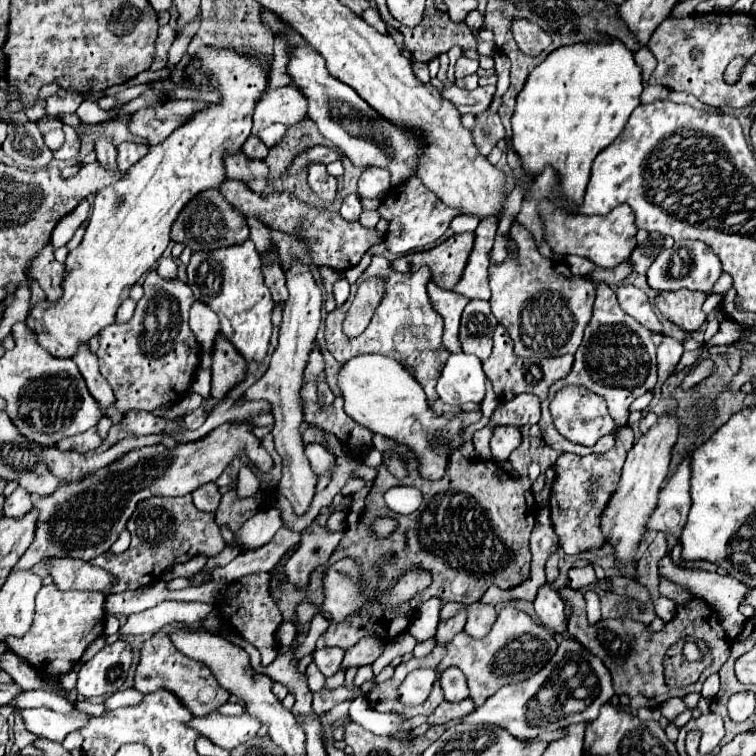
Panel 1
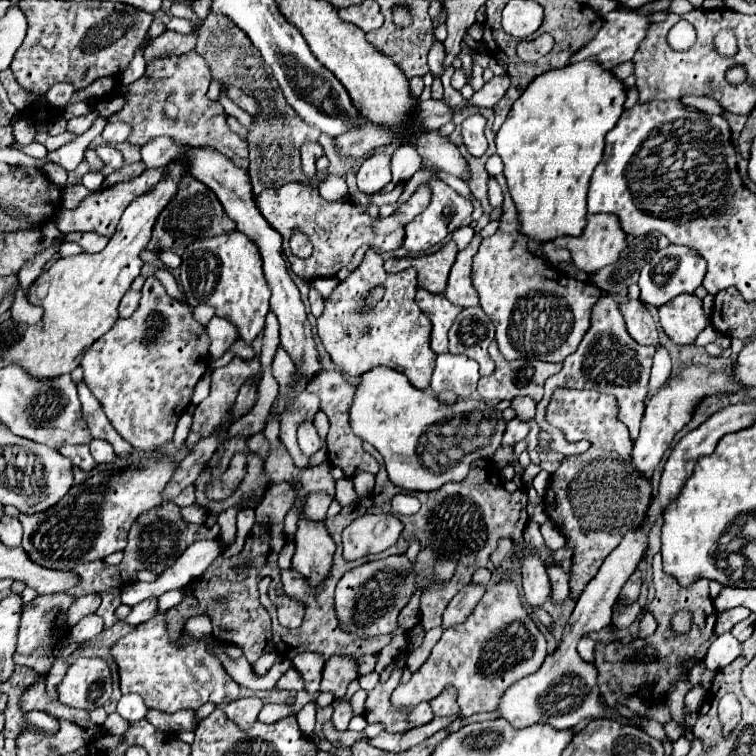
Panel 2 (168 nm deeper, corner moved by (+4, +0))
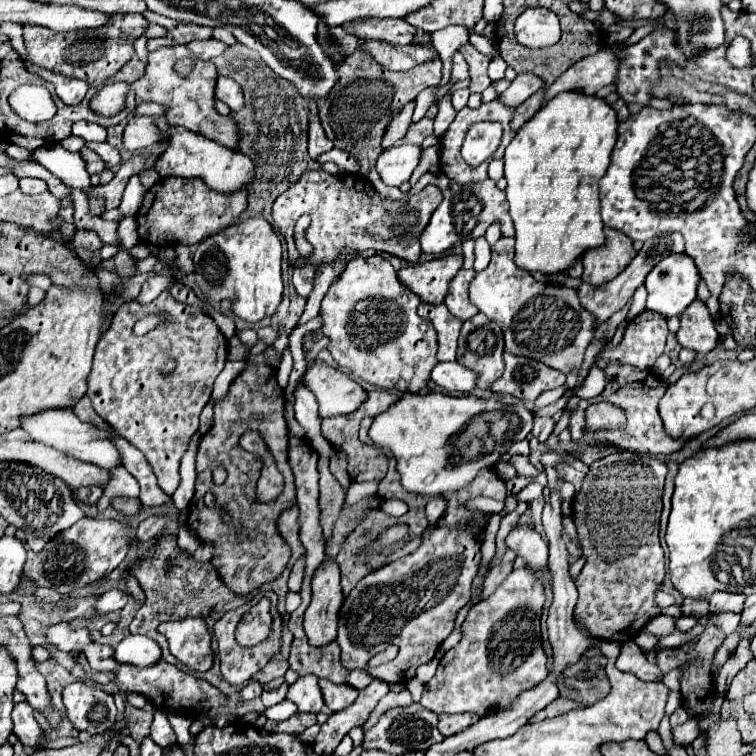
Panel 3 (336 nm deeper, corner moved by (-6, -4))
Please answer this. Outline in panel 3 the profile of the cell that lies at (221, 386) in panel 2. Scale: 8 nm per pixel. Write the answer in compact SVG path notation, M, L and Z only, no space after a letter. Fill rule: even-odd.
M248 364L244 372L232 382L226 398L214 406L214 426L200 440L196 456L196 494L188 506L186 526L196 534L202 544L214 546L212 566L216 568L220 580L238 596L248 596L252 590L260 588L266 582L276 580L288 560L290 548L278 532L278 518L284 510L296 504L294 476L288 464L288 428L284 420L284 396L282 388L276 382L276 370L266 364ZM246 430L256 430L270 454L274 456L276 468L284 476L284 490L272 502L256 500L256 482L262 470L262 458L258 454L248 454L240 448L238 438ZM226 466L228 478L222 486L212 482L212 470ZM212 492L216 496L216 506L208 508L204 504L204 494ZM218 506L230 506L232 522L224 524L220 520Z

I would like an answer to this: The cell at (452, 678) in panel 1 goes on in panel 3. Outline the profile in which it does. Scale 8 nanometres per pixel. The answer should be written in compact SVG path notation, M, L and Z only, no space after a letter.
M466 712L466 714L442 714L440 720L438 720L438 730L440 730L442 736L452 736L452 734L458 734L460 730L466 730L476 720L480 720L480 716L472 714L472 712Z

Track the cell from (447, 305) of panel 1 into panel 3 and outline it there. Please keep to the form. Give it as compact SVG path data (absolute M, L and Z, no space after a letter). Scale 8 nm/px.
M420 302L418 312L422 318L430 320L438 334L438 360L456 360L456 342L460 334L462 320L452 316L444 304L424 304Z

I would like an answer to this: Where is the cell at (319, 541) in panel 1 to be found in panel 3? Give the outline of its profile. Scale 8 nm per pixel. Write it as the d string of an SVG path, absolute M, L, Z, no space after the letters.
M326 560L312 578L312 598L304 614L304 632L310 646L320 648L336 640L336 622L343 600L338 564Z

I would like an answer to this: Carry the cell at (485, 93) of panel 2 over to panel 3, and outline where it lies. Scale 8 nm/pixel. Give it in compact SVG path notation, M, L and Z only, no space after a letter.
M532 72L528 74L518 74L512 82L512 86L502 94L500 102L504 102L506 106L520 106L524 104L532 94L536 94L540 88L544 86L544 80Z

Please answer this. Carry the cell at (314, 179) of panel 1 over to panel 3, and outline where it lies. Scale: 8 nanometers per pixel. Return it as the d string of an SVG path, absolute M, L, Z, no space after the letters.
M310 116L308 120L308 152L316 160L322 152L328 152L334 144L326 138L318 116Z

